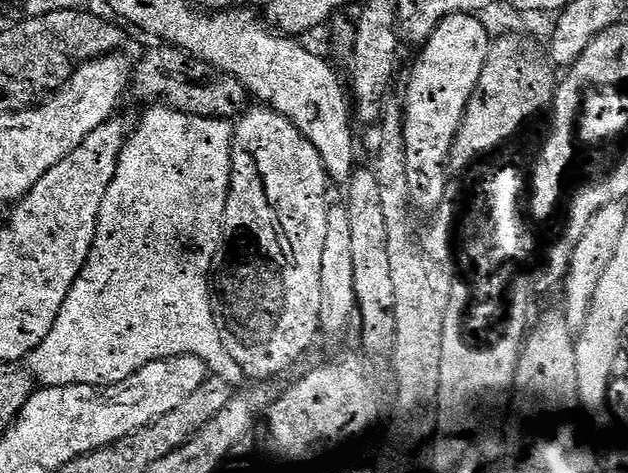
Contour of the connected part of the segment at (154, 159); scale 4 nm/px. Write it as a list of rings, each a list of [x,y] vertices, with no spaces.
[[[152,106],[148,113],[140,120],[140,125],[133,127],[128,133],[128,141],[125,142],[124,148],[120,152],[118,158],[118,166],[116,167],[116,173],[114,178],[110,182],[110,186],[106,190],[106,198],[102,198],[102,210],[100,211],[100,217],[96,220],[96,237],[92,243],[92,249],[88,255],[88,260],[84,264],[83,270],[78,274],[78,278],[72,284],[72,288],[66,294],[66,302],[62,302],[62,310],[58,314],[58,318],[54,322],[54,326],[50,330],[50,334],[46,334],[44,341],[35,348],[35,350],[26,357],[26,367],[30,375],[32,375],[33,381],[37,385],[46,388],[61,388],[67,384],[99,384],[101,386],[106,384],[117,384],[122,382],[126,378],[130,378],[138,371],[142,366],[146,366],[150,362],[155,360],[161,360],[166,356],[181,356],[182,354],[191,354],[191,356],[198,356],[202,358],[208,364],[208,371],[211,375],[222,378],[229,386],[229,389],[236,390],[243,380],[246,380],[246,373],[244,367],[234,359],[231,354],[228,353],[227,348],[224,346],[224,340],[220,337],[220,325],[216,322],[216,315],[212,313],[212,293],[210,291],[210,273],[212,271],[212,265],[217,259],[220,251],[220,245],[224,238],[224,211],[226,210],[226,198],[228,197],[228,187],[232,181],[232,142],[234,139],[234,133],[227,119],[213,118],[210,116],[194,116],[189,112],[179,112],[178,109],[171,106]]]

